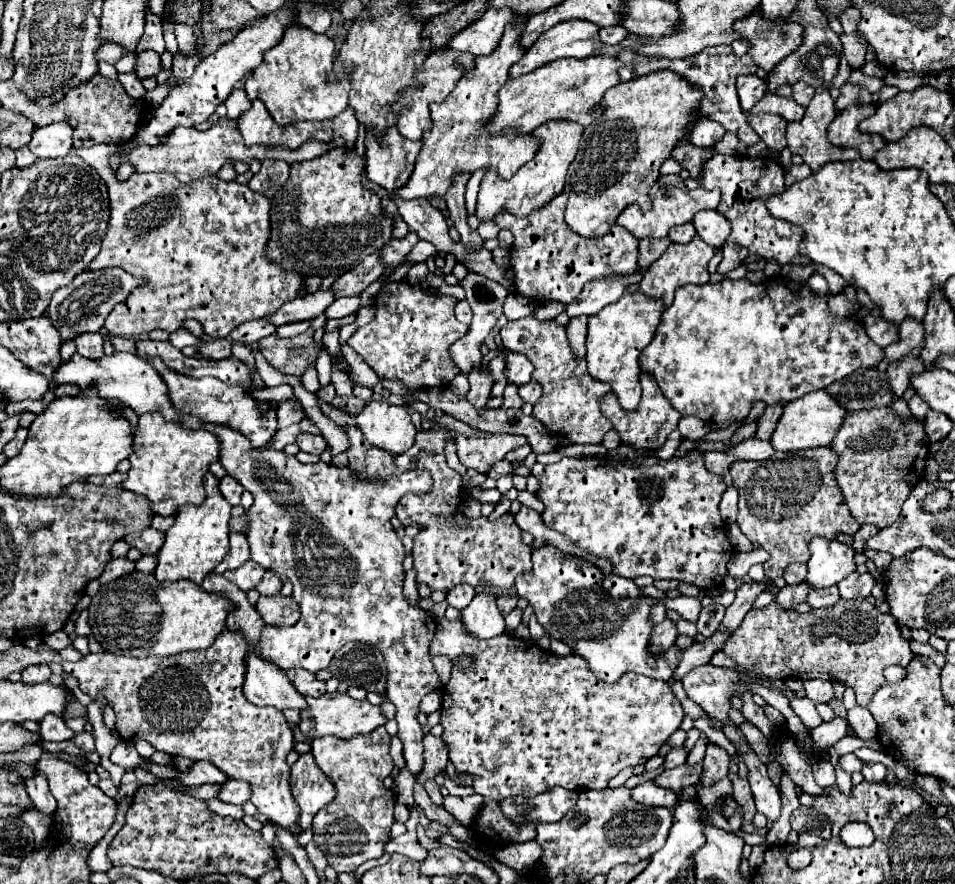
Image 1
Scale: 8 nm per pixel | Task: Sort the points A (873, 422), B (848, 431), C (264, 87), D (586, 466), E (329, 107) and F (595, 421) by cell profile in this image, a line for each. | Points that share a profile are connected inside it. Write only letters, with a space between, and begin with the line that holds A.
A B
C E
D
F

